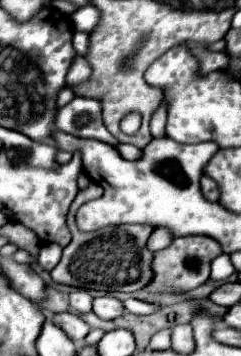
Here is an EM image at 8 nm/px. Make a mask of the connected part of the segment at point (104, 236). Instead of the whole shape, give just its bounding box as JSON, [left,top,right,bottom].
[51,183,153,293]

